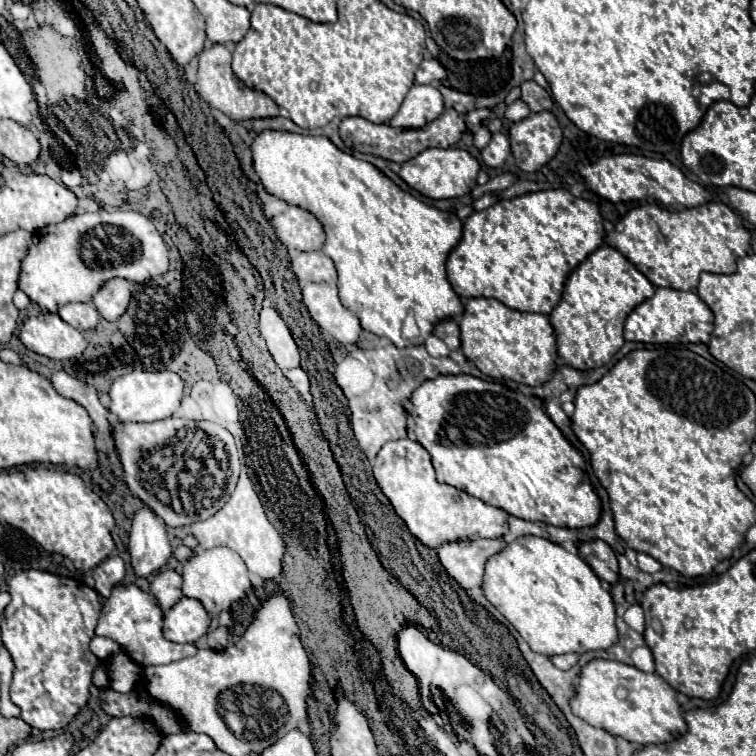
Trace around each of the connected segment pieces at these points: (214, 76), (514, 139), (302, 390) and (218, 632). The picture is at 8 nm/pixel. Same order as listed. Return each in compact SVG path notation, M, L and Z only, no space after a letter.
M212 43L200 53L200 67L198 67L198 81L196 89L204 101L208 101L212 107L228 115L230 119L252 119L252 117L276 117L278 115L278 105L262 91L256 91L242 83L230 67L232 53L226 45Z
M550 111L532 113L510 127L510 147L522 171L538 171L558 151L562 129Z
M301 364L298 369L292 369L286 373L286 377L290 379L290 383L294 385L294 389L304 397L306 403L312 405L312 395L310 395L310 389L308 389L308 375L302 371Z
M218 625L216 629L212 629L208 633L208 645L210 645L210 649L216 649L216 651L224 649L228 645L228 629L222 627L222 625Z

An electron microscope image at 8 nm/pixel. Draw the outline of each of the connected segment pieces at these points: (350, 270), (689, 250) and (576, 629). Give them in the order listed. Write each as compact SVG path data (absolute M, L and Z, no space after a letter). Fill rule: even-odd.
M264 129L254 135L250 151L254 171L264 189L290 205L310 211L322 223L326 233L322 251L338 269L340 301L346 309L356 313L364 331L388 337L398 347L421 345L440 319L462 315L464 305L446 277L446 259L462 235L462 223L454 213L422 203L412 193L400 189L372 163L340 151L324 135ZM410 315L414 315L420 329L420 337L414 341L408 341L402 334L404 319Z
M642 203L630 209L616 227L606 233L606 243L620 251L648 281L656 287L672 287L680 291L694 291L702 271L710 273L732 273L736 271L736 259L750 253L750 233L738 227L740 217L724 203L706 203L684 211L668 211L654 203Z
M518 537L492 555L484 567L482 591L536 653L580 655L616 643L616 613L610 593L576 553L544 537Z

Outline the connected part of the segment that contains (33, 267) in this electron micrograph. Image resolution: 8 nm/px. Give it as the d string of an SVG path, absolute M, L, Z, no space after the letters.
M106 211L98 213L82 213L64 219L62 223L42 227L34 233L34 243L28 251L28 257L22 261L20 271L20 289L36 303L40 309L48 313L56 313L62 305L74 301L92 301L92 295L110 279L122 277L134 283L150 281L168 271L168 247L154 223L134 211Z

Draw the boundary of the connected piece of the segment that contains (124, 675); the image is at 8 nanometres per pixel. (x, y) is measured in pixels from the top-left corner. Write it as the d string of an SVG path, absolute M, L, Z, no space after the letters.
M118 653L110 659L110 687L120 693L128 693L136 681L142 677L142 667L132 663L126 653Z

